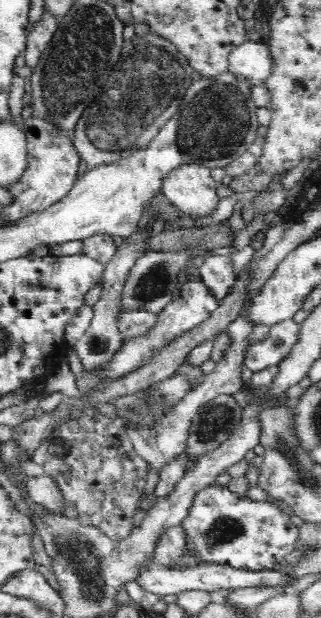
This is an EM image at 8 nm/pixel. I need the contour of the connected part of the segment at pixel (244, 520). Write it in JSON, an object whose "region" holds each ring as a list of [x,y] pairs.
{"region":[[[217,483],[196,493],[188,517],[184,519],[181,527],[194,542],[194,548],[204,563],[218,563],[248,571],[276,569],[276,565],[282,564],[284,557],[294,550],[299,539],[299,527],[296,527],[291,518],[286,513],[282,513],[274,503],[251,501],[249,498],[240,499],[230,492],[227,486],[222,487]]]}

